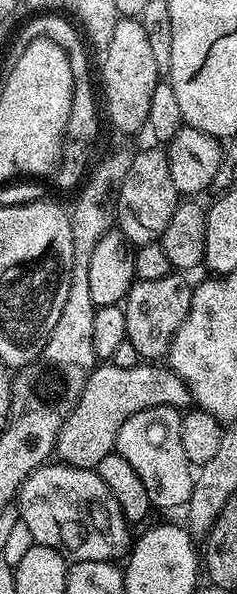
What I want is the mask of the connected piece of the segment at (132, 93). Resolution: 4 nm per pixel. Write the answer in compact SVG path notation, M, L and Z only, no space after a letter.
M119 18L116 22L116 30L112 34L112 42L104 49L102 60L102 84L100 80L100 92L106 95L104 100L104 112L110 115L110 120L122 132L138 132L146 128L149 103L152 102L152 90L160 83L160 74L156 70L156 62L152 58L152 49L148 43L148 37L144 34L144 26L137 18Z

